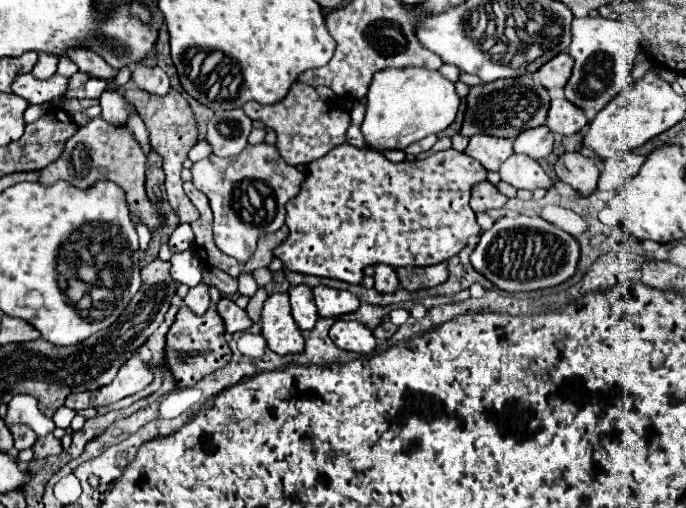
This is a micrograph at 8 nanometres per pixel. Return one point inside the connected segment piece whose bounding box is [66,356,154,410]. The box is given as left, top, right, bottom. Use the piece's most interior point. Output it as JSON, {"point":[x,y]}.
{"point":[134,375]}

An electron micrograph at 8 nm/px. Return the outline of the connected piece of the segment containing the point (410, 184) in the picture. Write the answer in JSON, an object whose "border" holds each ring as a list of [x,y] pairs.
{"border":[[[344,144],[338,146],[336,150],[332,150],[332,154],[328,154],[328,158],[320,158],[312,164],[308,164],[306,168],[306,178],[300,186],[300,194],[296,198],[292,198],[286,204],[286,224],[290,228],[288,238],[274,248],[274,256],[282,260],[284,268],[290,272],[300,272],[300,274],[312,274],[312,276],[320,276],[320,278],[334,278],[334,280],[342,280],[348,284],[360,284],[364,278],[364,268],[372,266],[372,264],[388,264],[392,268],[402,268],[402,266],[432,266],[432,264],[440,264],[446,262],[448,258],[456,256],[468,242],[470,236],[480,234],[480,226],[476,224],[476,214],[470,208],[470,190],[472,186],[476,186],[478,182],[486,180],[486,170],[484,166],[480,166],[480,162],[476,162],[474,158],[470,158],[464,152],[456,152],[456,150],[444,150],[444,152],[436,152],[432,156],[428,156],[426,160],[404,160],[400,164],[394,164],[390,160],[386,160],[380,152],[372,152],[372,150],[358,150],[352,144]]]}

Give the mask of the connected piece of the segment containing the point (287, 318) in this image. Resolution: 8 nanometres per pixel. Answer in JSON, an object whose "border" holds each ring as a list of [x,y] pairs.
{"border":[[[288,294],[268,296],[262,310],[262,336],[268,348],[280,356],[304,352],[304,336],[290,314]]]}

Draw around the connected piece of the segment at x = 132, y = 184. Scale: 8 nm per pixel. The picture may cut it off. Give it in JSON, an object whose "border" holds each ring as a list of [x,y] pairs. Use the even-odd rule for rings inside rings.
{"border":[[[100,116],[92,118],[90,124],[82,126],[66,142],[66,148],[56,162],[52,162],[48,168],[40,170],[40,184],[52,186],[58,180],[66,180],[68,184],[82,188],[82,190],[94,186],[98,180],[110,180],[124,190],[130,214],[136,216],[150,232],[166,226],[164,212],[158,212],[158,208],[154,208],[154,204],[150,202],[146,188],[144,188],[146,154],[142,152],[140,144],[134,140],[134,136],[128,128],[116,130],[116,126],[108,126],[108,122],[104,122]]]}

